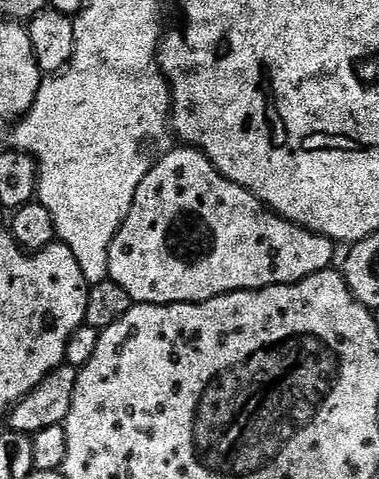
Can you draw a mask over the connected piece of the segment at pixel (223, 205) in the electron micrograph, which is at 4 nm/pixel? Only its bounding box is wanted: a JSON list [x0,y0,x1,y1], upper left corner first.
[108,144,335,306]

